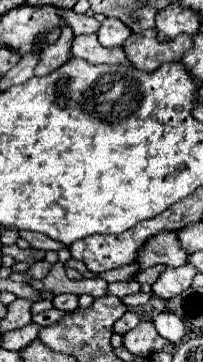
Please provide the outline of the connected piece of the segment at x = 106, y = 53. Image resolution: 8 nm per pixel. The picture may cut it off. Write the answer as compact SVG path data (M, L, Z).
M81 34L73 38L73 56L91 64L129 64L123 48L105 48L99 44L97 34Z

